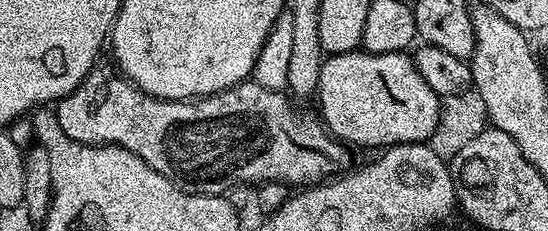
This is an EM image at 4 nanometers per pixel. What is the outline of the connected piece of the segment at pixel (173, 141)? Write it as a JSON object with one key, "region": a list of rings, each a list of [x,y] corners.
{"region":[[[93,69],[92,73],[85,76],[83,82],[76,87],[74,92],[70,92],[59,102],[55,103],[54,109],[58,116],[58,122],[62,126],[66,136],[71,140],[80,141],[82,144],[90,146],[112,145],[121,146],[140,157],[154,171],[161,173],[162,176],[168,177],[179,190],[185,190],[191,194],[214,194],[223,195],[231,186],[241,184],[259,184],[262,182],[287,182],[289,187],[300,188],[305,184],[316,184],[321,180],[331,179],[341,172],[347,171],[353,165],[353,151],[345,143],[337,140],[328,132],[323,121],[315,113],[303,114],[300,110],[292,107],[293,99],[287,93],[270,88],[262,88],[254,80],[245,80],[238,86],[231,86],[229,90],[222,91],[221,94],[209,94],[206,98],[195,100],[173,100],[171,98],[155,98],[146,92],[142,92],[134,83],[128,81],[123,76],[118,76],[115,69],[100,70]]]}

